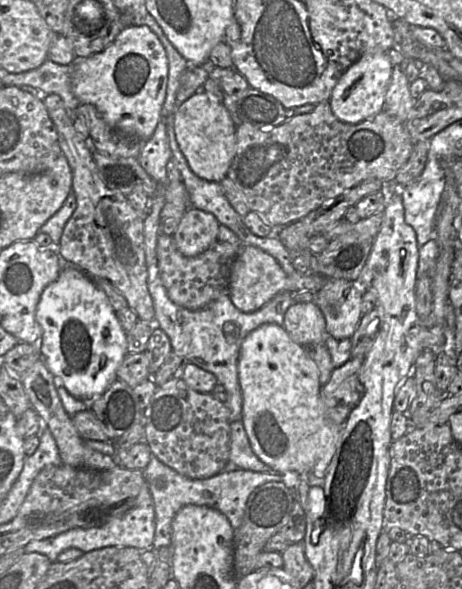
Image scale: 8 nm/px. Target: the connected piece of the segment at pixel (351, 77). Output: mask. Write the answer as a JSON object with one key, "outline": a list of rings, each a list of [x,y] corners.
{"outline":[[[389,51],[368,53],[355,61],[339,78],[329,99],[333,114],[342,122],[360,123],[384,110],[393,64]]]}

